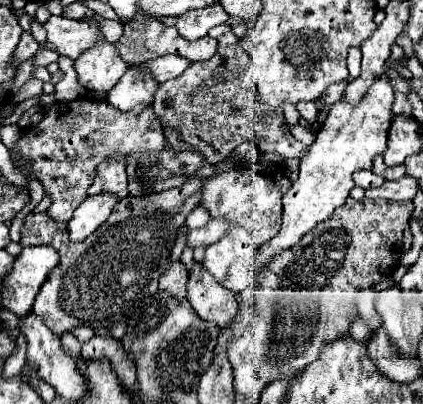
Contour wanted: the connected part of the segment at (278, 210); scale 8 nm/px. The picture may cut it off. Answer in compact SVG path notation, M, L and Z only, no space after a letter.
M250 159L224 161L224 171L204 179L200 205L210 213L210 217L226 219L230 225L220 241L206 247L206 259L202 263L222 287L234 293L250 287L254 251L270 241L270 237L278 235L282 223L282 195L290 185L292 181L286 177L282 165L264 165L262 161Z

